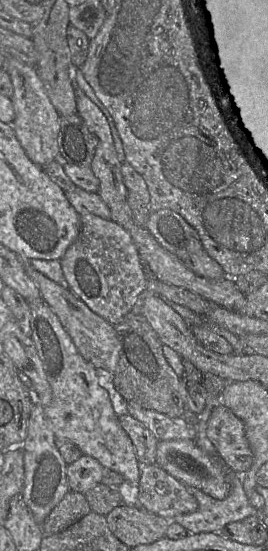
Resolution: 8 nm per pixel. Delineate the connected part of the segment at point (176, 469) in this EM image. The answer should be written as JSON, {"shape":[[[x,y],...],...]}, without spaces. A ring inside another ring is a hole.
{"shape":[[[193,440],[159,441],[156,452],[156,465],[182,482],[186,487],[197,488],[211,497],[223,500],[231,491],[231,471],[219,456],[204,452]]]}

